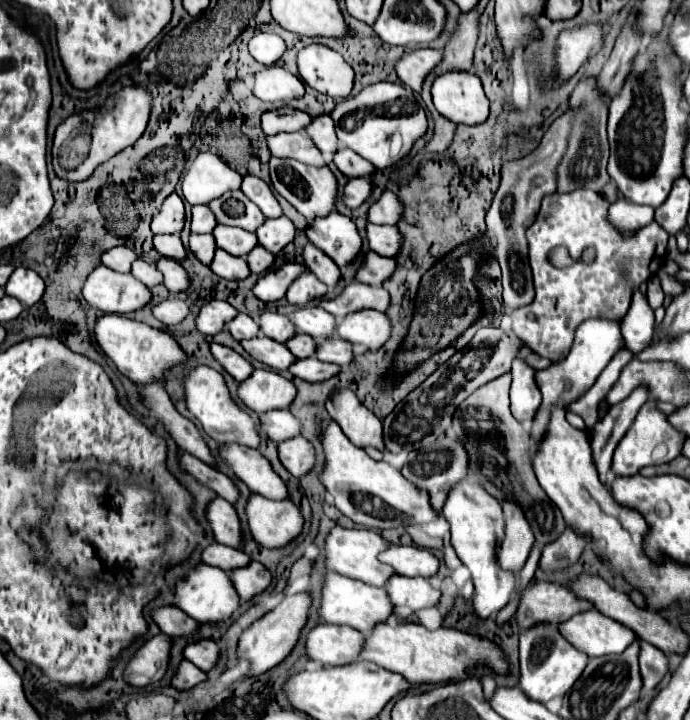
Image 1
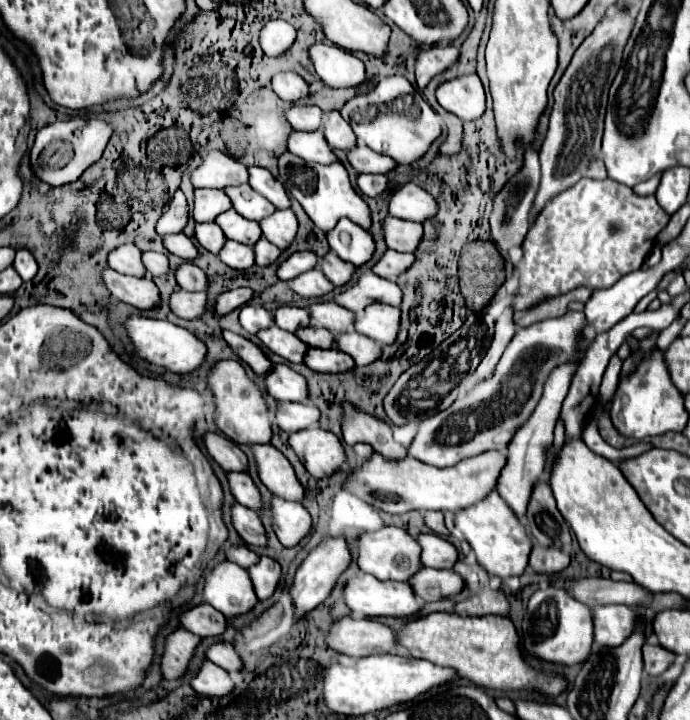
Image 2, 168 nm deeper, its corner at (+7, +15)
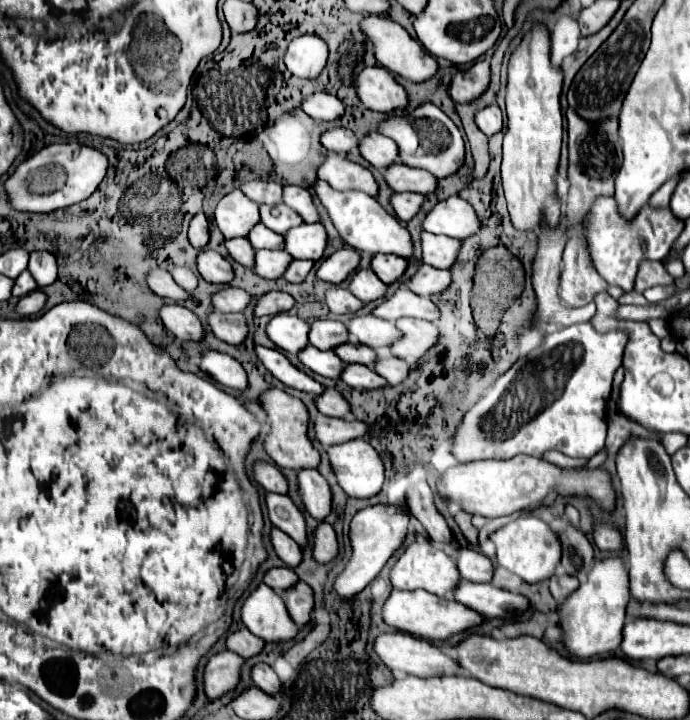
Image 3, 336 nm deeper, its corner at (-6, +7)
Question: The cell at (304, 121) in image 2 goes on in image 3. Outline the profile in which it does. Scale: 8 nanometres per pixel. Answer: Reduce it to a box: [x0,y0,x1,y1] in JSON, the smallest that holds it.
[321,127,357,153]

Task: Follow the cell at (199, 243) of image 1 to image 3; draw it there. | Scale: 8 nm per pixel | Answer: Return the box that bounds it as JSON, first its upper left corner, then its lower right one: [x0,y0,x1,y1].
[225,237,255,267]

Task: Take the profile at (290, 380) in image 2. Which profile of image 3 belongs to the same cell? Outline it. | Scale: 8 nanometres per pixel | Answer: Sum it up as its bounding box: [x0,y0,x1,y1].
[313,389,349,417]

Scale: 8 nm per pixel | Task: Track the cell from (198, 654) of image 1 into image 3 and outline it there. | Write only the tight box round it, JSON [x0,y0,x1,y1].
[251,663,281,693]

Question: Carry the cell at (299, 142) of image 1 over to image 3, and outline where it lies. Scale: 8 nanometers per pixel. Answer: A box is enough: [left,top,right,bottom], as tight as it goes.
[317,151,377,195]

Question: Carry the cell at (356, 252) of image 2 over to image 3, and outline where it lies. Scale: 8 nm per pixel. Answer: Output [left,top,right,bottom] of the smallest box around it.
[371,253,407,283]

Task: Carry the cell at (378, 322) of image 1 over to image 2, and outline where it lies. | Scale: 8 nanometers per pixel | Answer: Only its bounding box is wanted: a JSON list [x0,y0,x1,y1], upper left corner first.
[356,303,400,345]

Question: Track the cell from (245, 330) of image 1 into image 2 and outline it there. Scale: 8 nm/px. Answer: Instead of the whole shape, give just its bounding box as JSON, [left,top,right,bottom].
[240,305,274,335]

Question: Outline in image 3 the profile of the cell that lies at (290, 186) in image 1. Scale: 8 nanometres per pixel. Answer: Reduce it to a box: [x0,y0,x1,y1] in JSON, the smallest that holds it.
[313,179,413,257]

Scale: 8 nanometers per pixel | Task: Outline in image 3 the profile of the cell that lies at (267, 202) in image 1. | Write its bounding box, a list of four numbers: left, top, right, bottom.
[283,185,319,223]

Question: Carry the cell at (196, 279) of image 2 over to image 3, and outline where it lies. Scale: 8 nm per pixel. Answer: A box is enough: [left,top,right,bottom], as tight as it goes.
[211,287,251,313]

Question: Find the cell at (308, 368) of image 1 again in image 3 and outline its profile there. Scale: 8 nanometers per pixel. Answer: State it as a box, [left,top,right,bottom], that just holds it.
[341,363,387,389]

